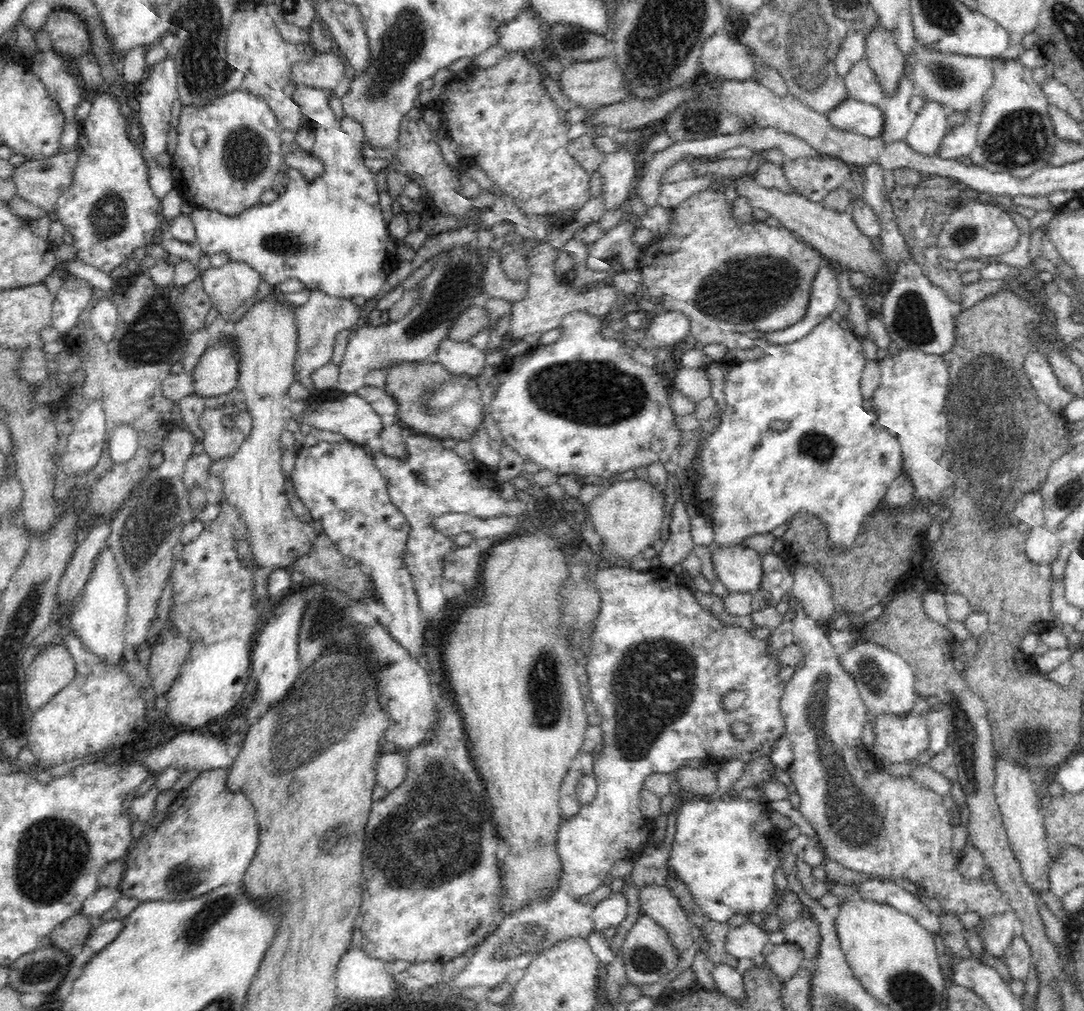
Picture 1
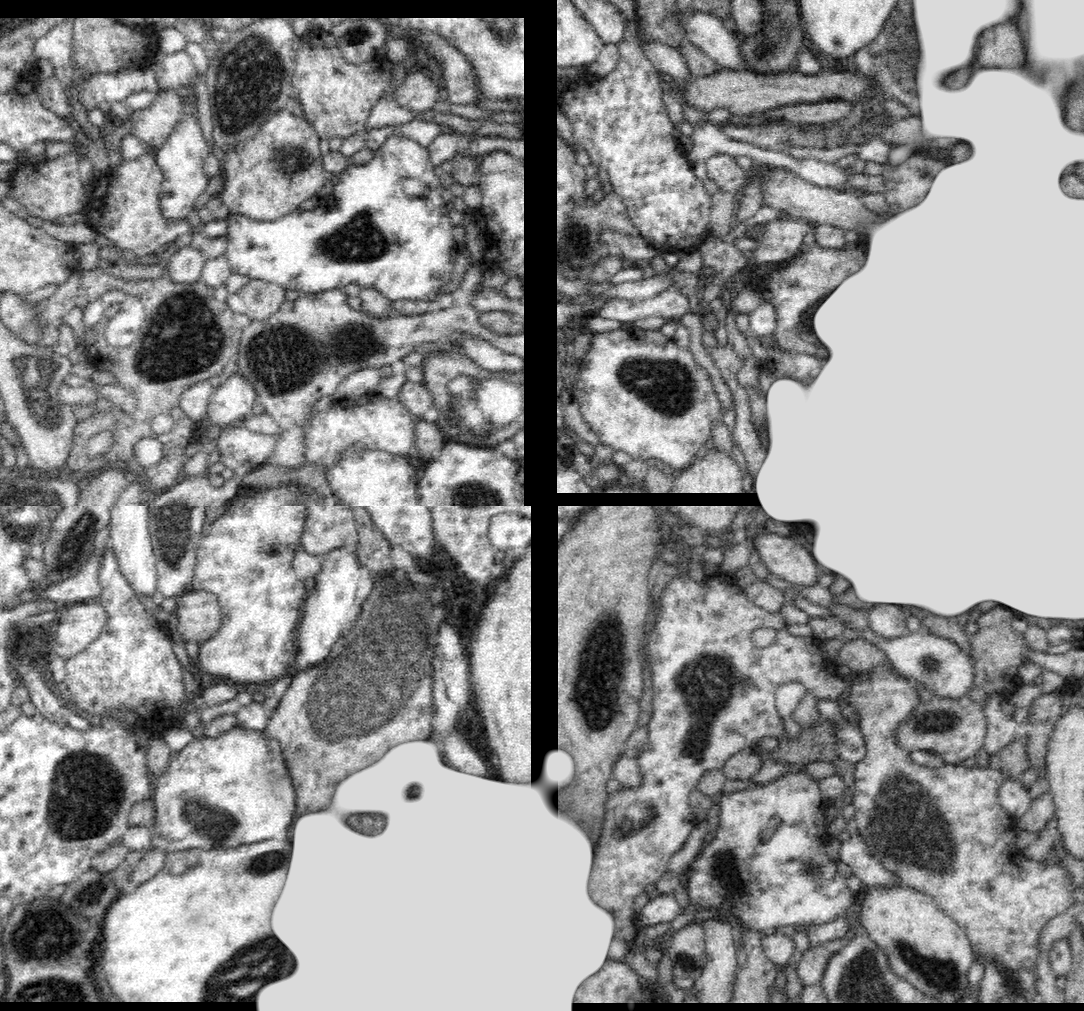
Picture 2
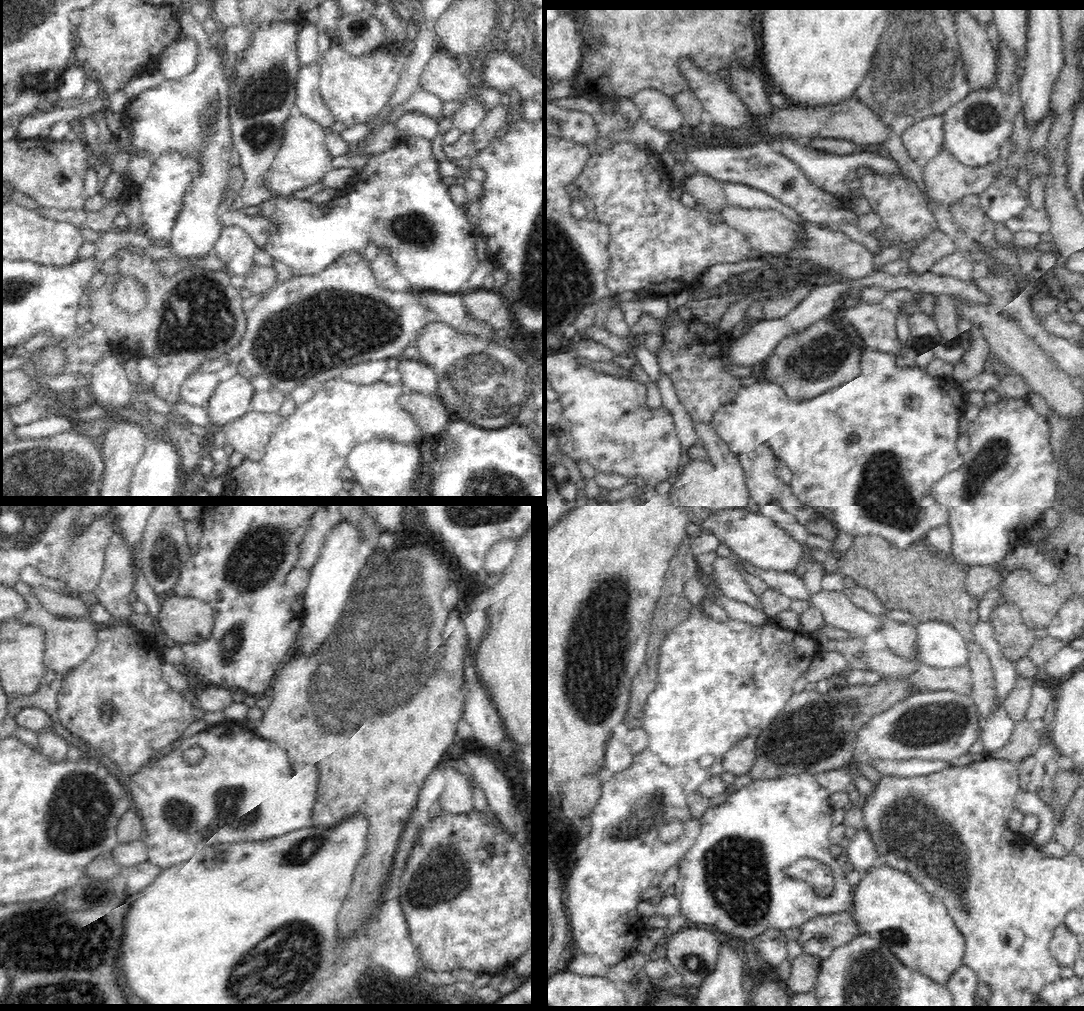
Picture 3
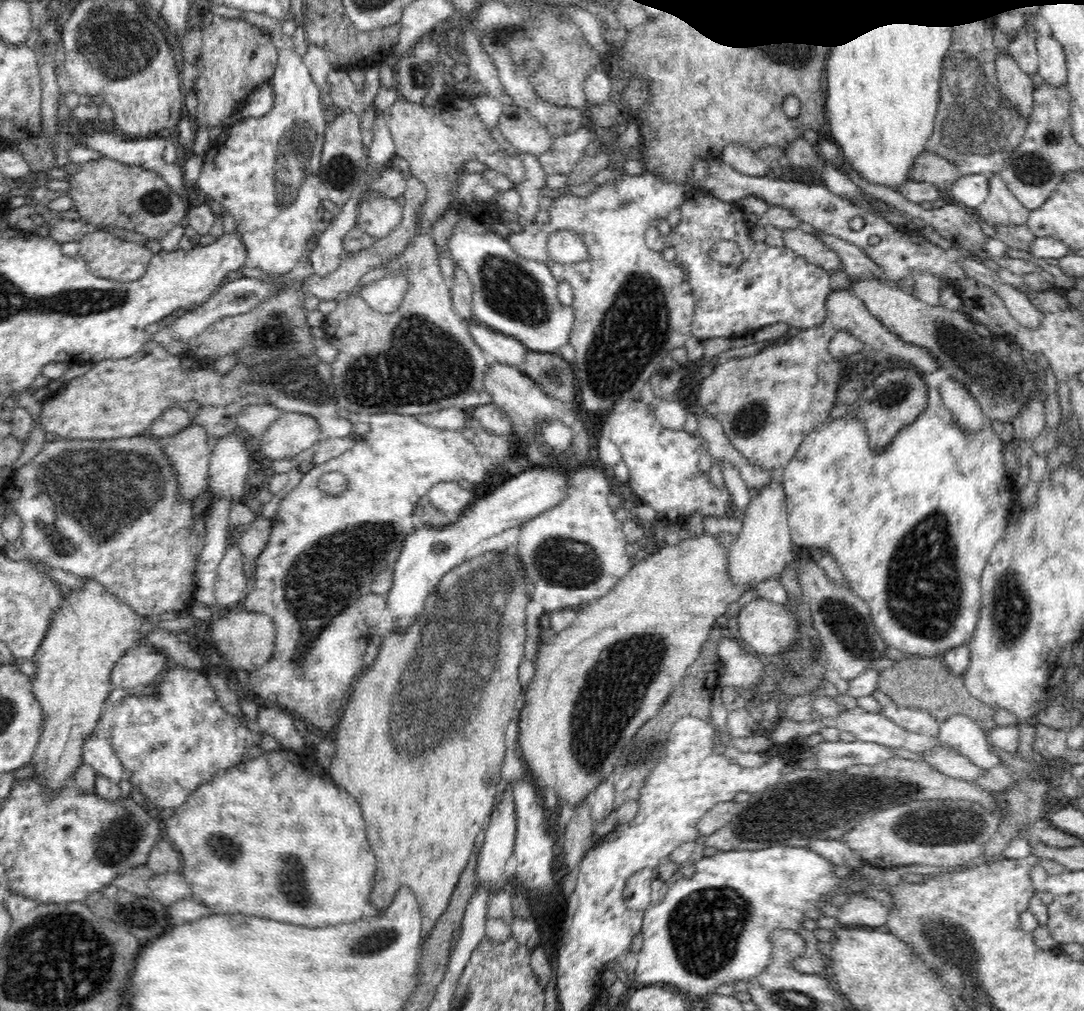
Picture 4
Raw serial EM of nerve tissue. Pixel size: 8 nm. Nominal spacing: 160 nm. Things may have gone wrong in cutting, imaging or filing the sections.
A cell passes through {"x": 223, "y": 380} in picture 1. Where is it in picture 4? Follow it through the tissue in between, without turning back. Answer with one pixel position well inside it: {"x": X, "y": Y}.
{"x": 294, "y": 433}

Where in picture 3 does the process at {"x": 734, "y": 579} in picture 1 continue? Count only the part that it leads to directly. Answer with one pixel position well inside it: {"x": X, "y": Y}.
{"x": 750, "y": 536}

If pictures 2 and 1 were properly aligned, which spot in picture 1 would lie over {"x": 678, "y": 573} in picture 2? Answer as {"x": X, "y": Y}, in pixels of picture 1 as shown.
{"x": 615, "y": 580}

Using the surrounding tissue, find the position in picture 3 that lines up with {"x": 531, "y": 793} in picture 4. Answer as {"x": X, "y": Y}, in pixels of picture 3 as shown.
{"x": 504, "y": 721}

